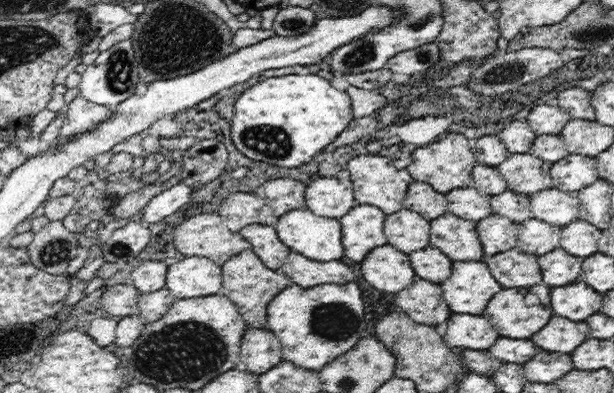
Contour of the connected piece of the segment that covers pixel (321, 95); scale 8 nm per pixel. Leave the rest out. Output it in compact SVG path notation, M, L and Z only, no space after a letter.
M312 74L282 75L259 81L238 97L230 138L238 152L252 161L296 170L316 154L322 157L326 151L322 147L331 147L353 118L350 97L332 87L330 79Z

